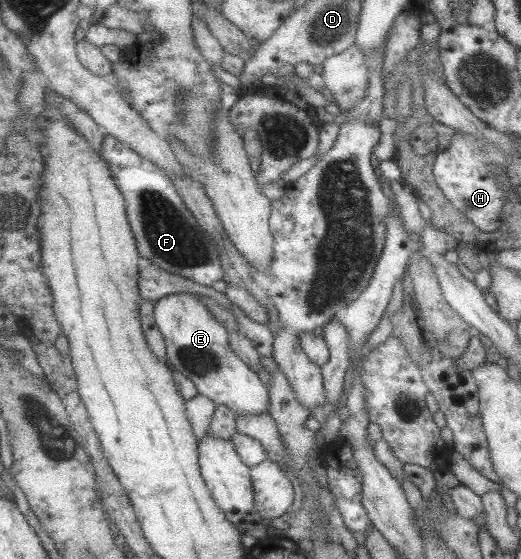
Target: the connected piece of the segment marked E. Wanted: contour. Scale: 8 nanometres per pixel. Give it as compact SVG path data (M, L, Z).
M188 292L169 295L157 301L155 317L165 337L168 357L178 371L196 384L199 394L214 399L219 406L231 408L240 416L264 416L271 411L271 389L262 381L260 373L235 353L228 326L202 299Z

